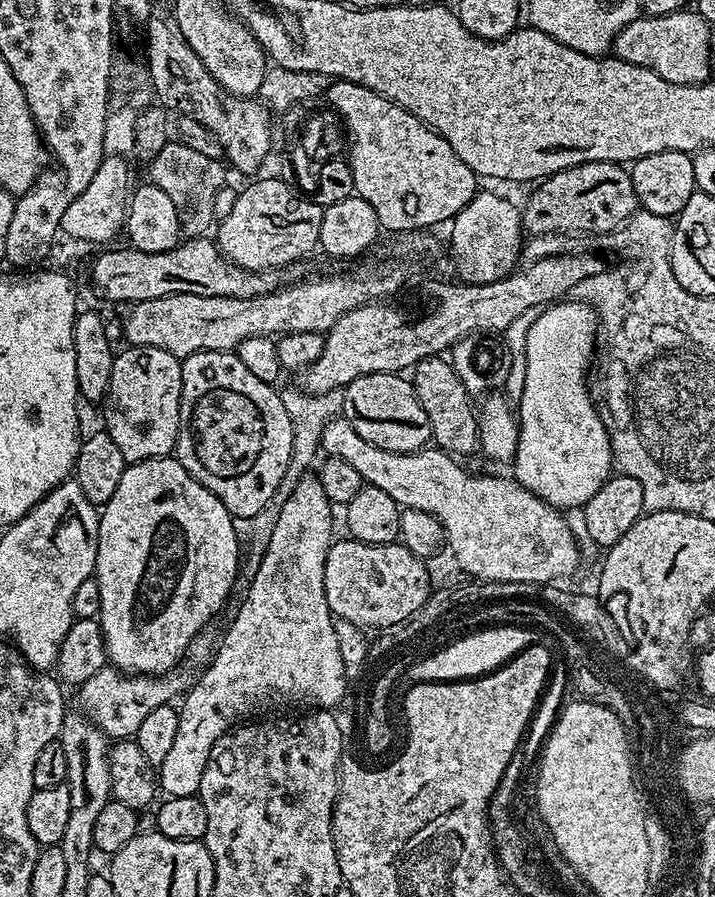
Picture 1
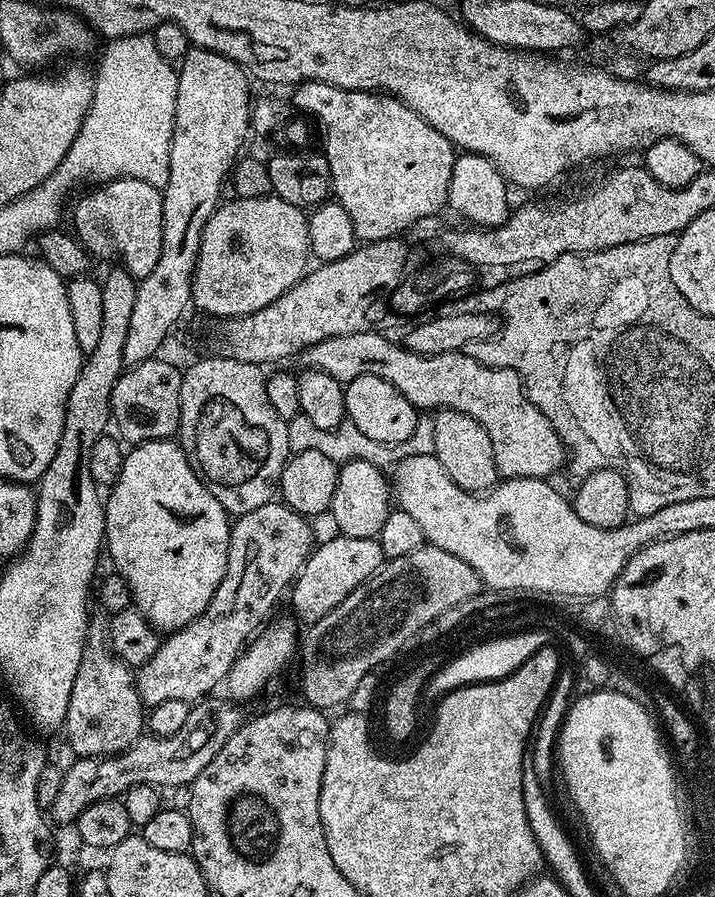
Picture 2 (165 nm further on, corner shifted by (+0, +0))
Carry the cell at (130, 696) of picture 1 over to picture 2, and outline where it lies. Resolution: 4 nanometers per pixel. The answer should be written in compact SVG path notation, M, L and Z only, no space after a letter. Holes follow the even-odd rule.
M269 502L258 506L258 510L250 510L246 514L235 517L231 521L228 530L228 557L226 558L226 574L222 574L222 582L218 582L218 590L214 590L214 598L210 598L210 602L206 606L206 610L202 610L202 614L198 614L198 618L194 618L194 622L187 624L185 628L180 628L176 632L171 633L161 643L159 651L154 654L154 658L150 658L150 662L139 665L134 672L134 683L136 690L140 695L141 700L145 705L151 706L158 702L171 702L174 700L186 700L189 702L199 702L212 692L216 687L223 685L228 679L228 672L231 666L235 664L237 657L244 651L246 645L257 635L260 623L267 618L272 612L272 607L280 600L280 595L285 595L286 589L291 585L292 581L296 579L297 574L300 573L300 567L308 561L308 556L312 553L314 547L314 539L312 540L312 528L310 525L309 517L298 514L293 508L289 508L287 504L283 502Z

